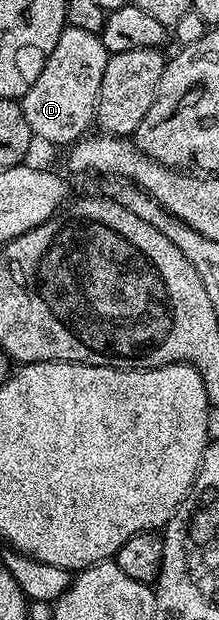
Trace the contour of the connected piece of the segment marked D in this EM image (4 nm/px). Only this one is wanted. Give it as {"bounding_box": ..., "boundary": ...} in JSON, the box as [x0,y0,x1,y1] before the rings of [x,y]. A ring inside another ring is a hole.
{"bounding_box":[20,28,107,147],"boundary":[[[65,28],[60,39],[56,39],[56,47],[52,47],[52,55],[44,63],[44,71],[32,83],[30,90],[22,96],[20,104],[24,111],[24,119],[28,119],[28,127],[35,138],[47,141],[50,145],[69,147],[75,141],[87,136],[89,125],[93,126],[98,112],[98,92],[104,79],[107,51],[101,36],[79,29]]]}

